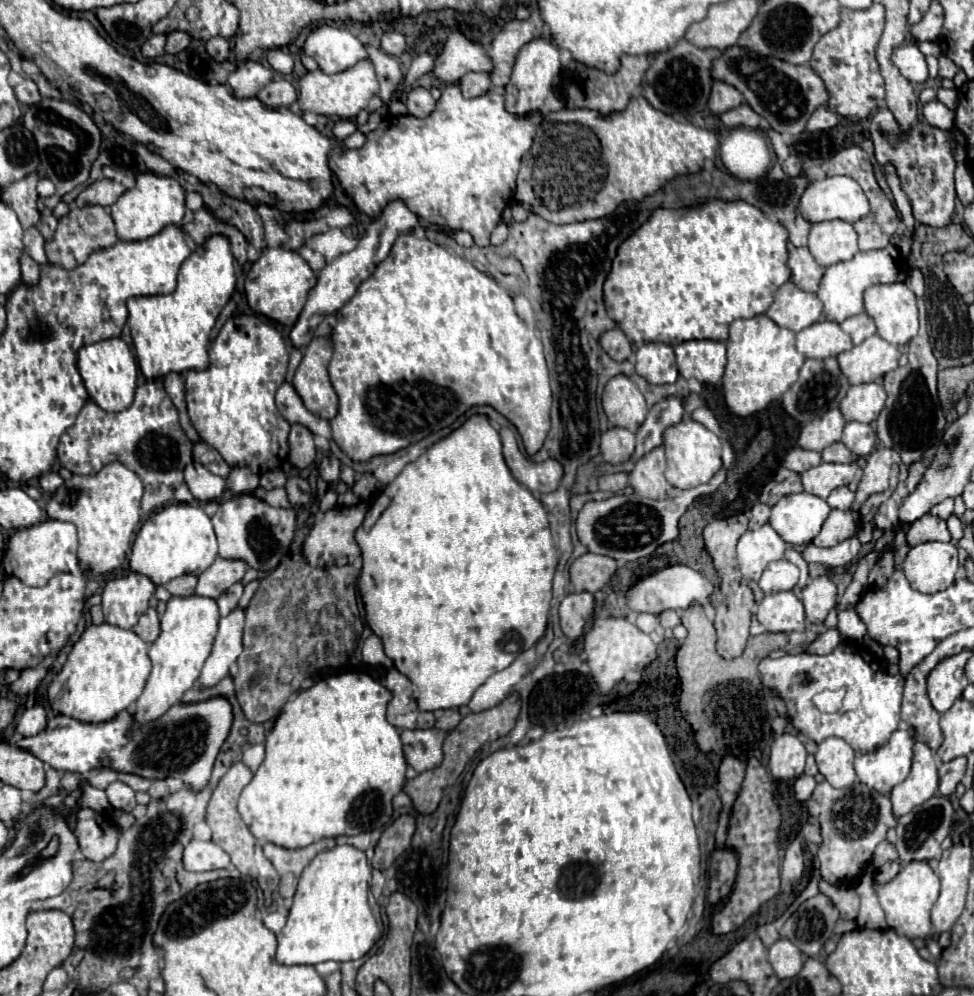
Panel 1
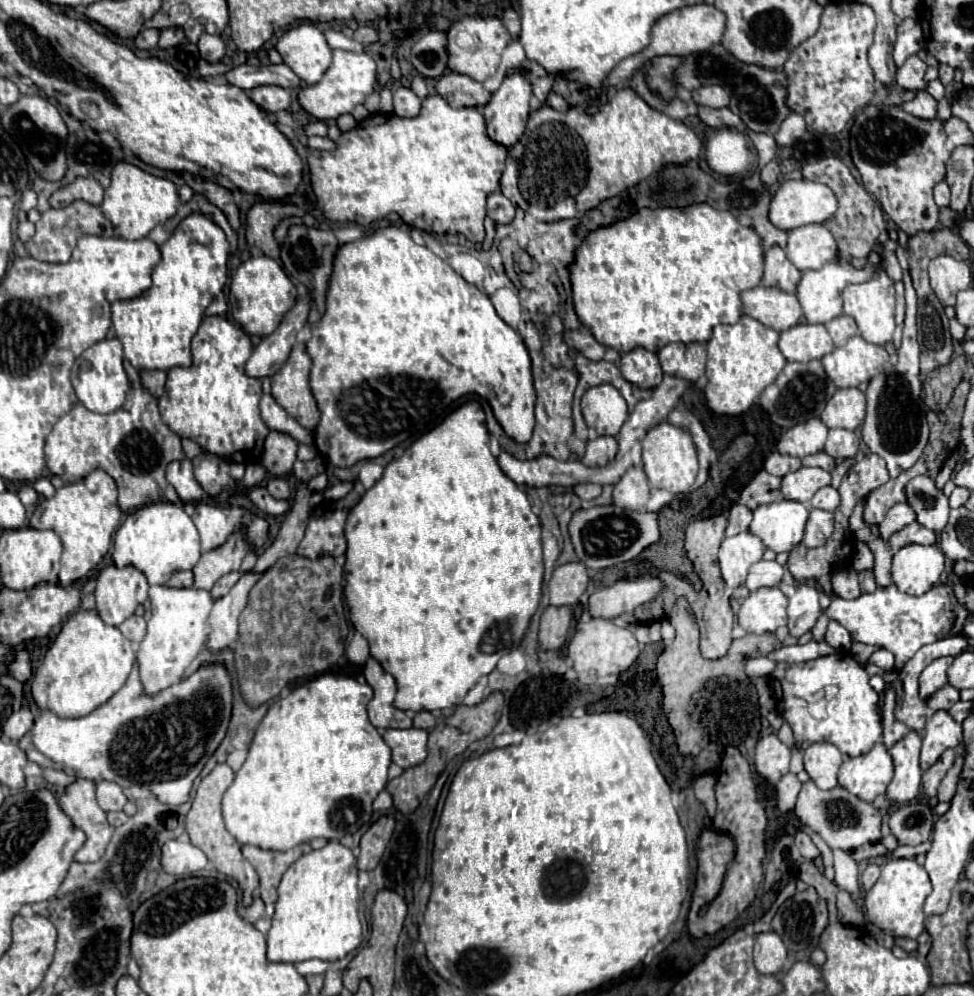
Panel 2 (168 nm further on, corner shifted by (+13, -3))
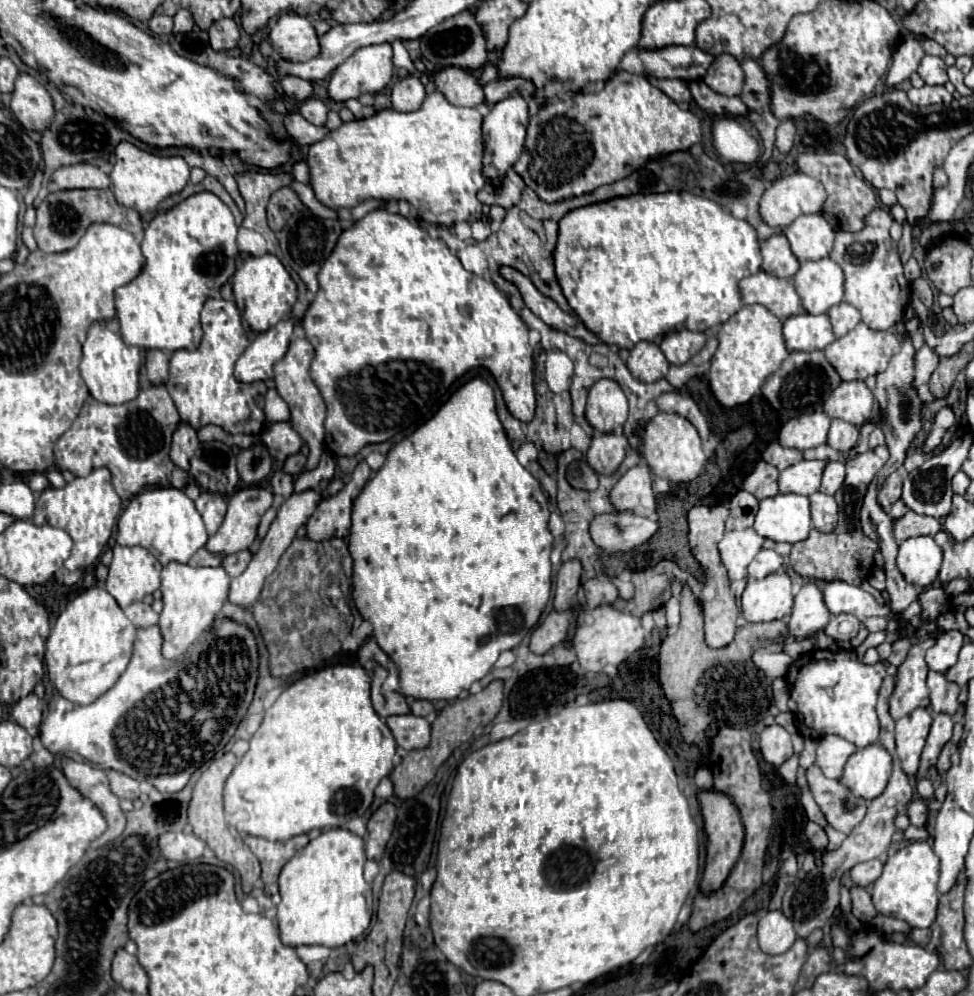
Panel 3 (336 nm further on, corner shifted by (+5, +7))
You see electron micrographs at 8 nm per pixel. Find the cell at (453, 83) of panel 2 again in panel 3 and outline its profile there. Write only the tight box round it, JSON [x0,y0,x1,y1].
[435,67,483,107]

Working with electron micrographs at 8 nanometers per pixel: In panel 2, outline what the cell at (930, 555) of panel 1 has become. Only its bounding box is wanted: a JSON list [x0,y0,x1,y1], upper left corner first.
[893,545,945,595]

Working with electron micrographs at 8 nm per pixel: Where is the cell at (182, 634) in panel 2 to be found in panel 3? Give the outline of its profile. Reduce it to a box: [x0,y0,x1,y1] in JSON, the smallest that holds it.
[159,561,231,659]

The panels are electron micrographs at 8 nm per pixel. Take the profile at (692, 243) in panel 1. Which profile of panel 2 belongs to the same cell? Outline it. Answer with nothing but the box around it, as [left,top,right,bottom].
[571,203,763,353]

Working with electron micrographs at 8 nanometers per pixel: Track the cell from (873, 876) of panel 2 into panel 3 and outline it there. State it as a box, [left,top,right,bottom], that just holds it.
[849,859,883,887]

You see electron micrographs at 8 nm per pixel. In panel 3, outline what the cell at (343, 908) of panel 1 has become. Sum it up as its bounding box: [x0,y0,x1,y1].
[277,829,371,947]

